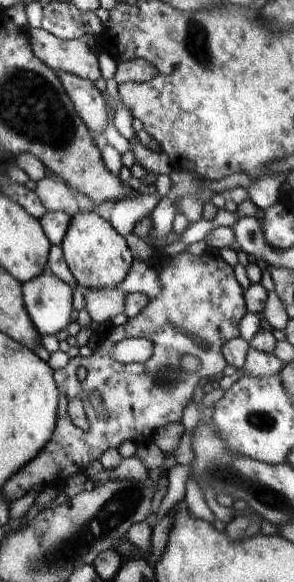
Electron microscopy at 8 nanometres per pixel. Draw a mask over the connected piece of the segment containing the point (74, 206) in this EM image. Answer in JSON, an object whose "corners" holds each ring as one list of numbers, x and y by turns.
{"corners":[[58,176,44,177,37,182,35,193,48,211,64,211,73,217,80,212,80,206,70,192,68,184]]}

